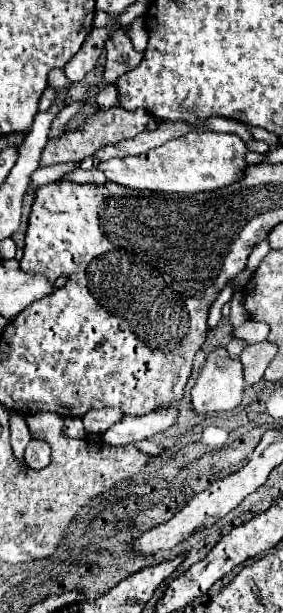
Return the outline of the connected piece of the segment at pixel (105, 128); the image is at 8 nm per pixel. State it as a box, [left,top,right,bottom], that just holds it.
[41,107,149,165]

